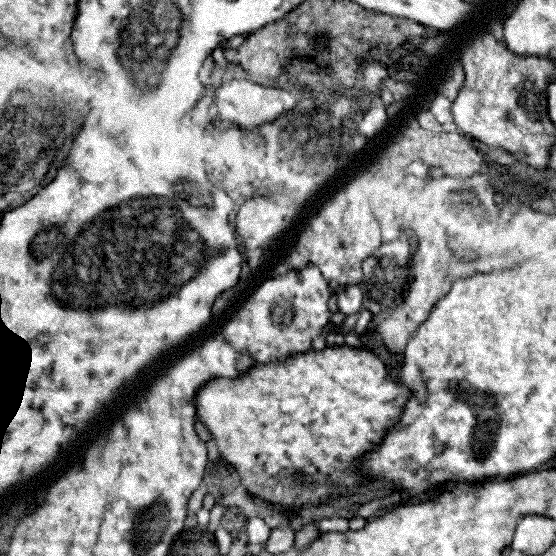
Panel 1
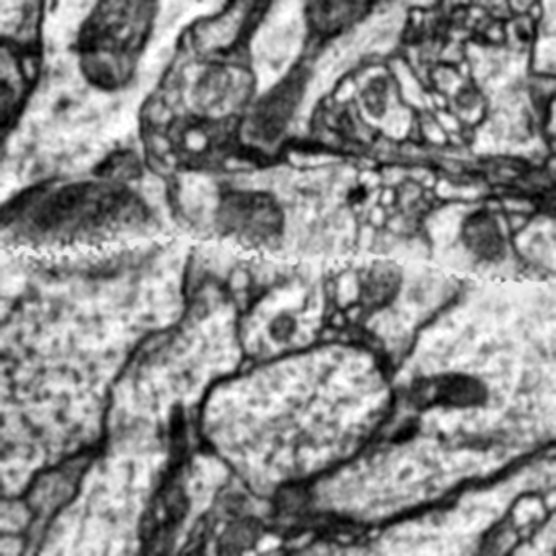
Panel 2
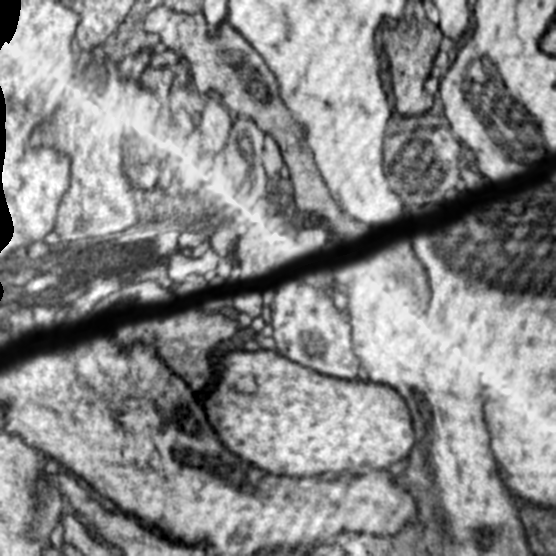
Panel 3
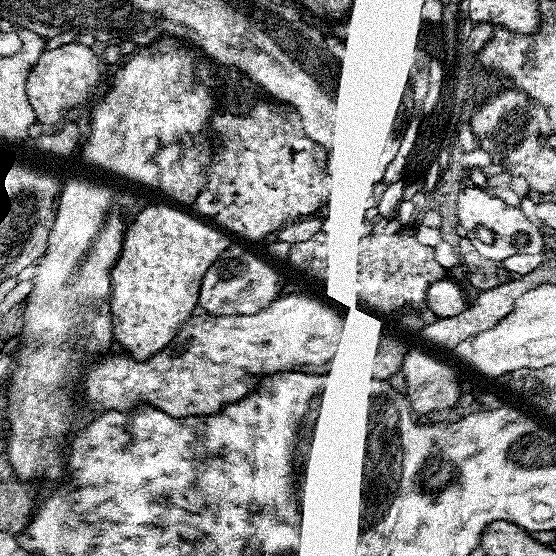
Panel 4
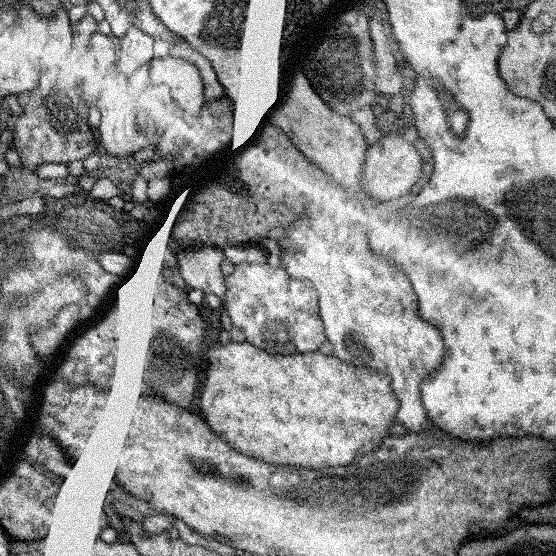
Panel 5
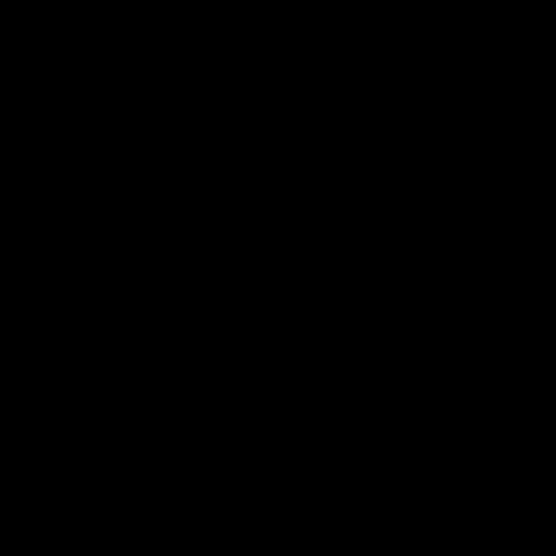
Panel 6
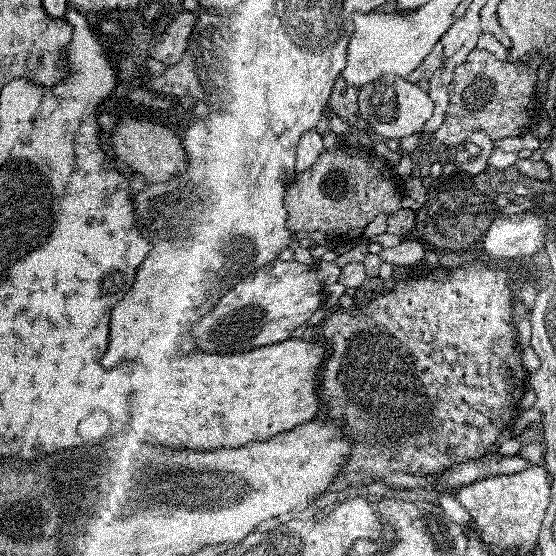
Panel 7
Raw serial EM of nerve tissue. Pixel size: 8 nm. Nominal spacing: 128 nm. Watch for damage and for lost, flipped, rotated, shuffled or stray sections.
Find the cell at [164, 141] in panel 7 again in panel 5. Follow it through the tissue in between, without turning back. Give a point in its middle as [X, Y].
[394, 165]

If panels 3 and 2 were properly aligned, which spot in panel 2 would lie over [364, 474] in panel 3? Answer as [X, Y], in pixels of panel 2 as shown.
[241, 468]

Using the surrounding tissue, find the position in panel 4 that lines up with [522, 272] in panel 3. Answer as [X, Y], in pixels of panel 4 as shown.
[296, 461]

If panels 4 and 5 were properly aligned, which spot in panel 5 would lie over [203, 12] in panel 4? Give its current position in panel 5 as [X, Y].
[3, 397]

